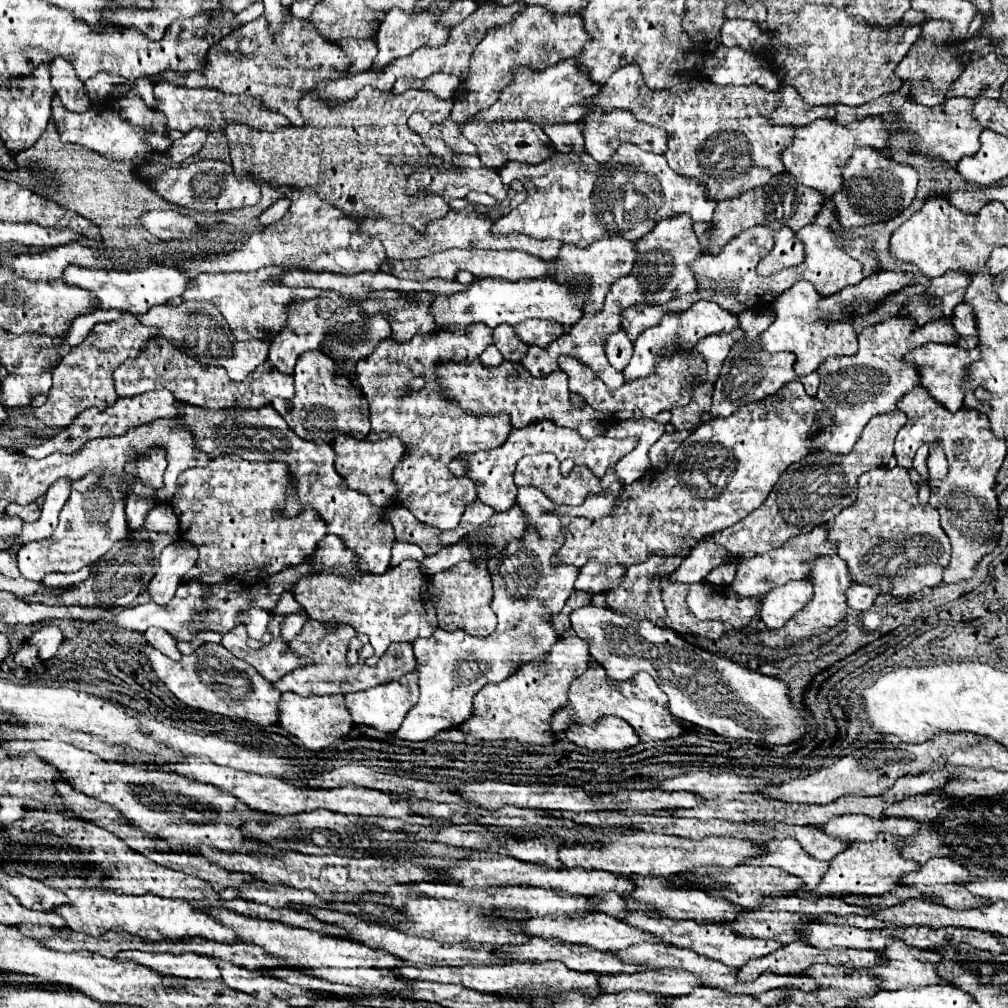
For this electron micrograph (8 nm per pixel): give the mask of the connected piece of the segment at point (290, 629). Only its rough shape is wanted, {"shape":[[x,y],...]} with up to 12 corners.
{"shape":[[287,614],[281,636],[287,642],[301,632],[307,614]]}

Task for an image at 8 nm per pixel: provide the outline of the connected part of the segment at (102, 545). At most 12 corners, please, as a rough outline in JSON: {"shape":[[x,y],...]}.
{"shape":[[117,474],[73,480],[49,542],[21,574],[75,572],[129,534]]}

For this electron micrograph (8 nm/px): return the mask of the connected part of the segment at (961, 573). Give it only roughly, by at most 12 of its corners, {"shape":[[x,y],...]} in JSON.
{"shape":[[923,386],[897,408],[901,468],[939,442],[949,474],[929,504],[953,548],[943,582],[971,580],[1001,536],[1007,448],[975,410]]}

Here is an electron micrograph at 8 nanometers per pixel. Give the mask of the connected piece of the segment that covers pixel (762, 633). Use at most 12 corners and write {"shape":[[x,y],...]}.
{"shape":[[839,556],[811,562],[815,598],[779,630],[745,636],[795,648],[839,624],[853,578]]}

